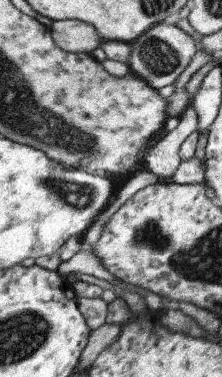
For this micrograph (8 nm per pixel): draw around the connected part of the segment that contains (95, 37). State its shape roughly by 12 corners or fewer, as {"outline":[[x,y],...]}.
{"outline":[[81,20],[53,21],[57,46],[91,52],[103,43],[97,29]]}

